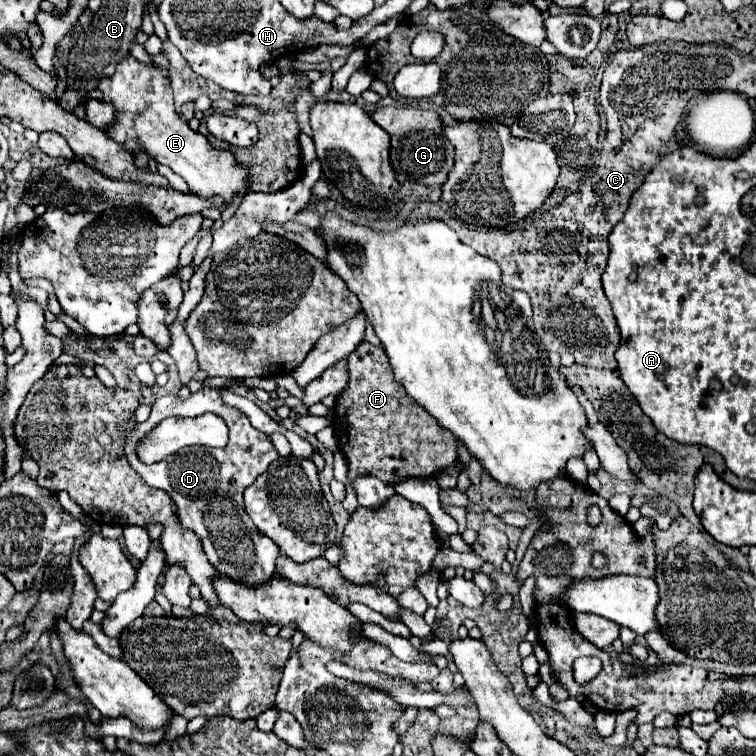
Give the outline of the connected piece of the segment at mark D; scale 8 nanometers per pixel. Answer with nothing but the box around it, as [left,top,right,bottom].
[126,388,280,586]

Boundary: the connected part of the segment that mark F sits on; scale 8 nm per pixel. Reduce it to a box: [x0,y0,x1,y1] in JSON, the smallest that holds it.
[334,342,458,484]

